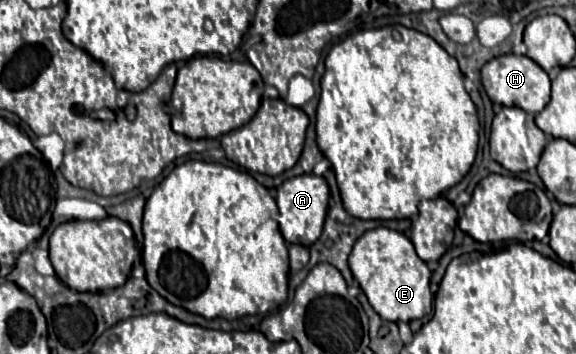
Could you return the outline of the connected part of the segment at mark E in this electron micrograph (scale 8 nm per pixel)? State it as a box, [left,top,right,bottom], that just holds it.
[349,228,434,322]

